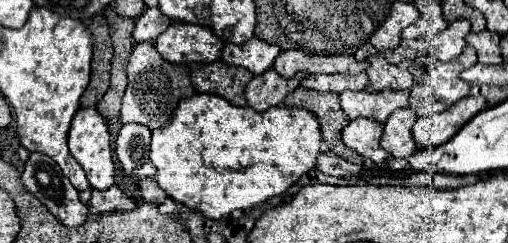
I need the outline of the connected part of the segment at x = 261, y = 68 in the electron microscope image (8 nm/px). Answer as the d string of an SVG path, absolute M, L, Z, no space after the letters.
M252 37L244 45L232 45L232 43L224 45L222 59L230 65L240 65L252 71L254 75L260 75L272 67L278 53L280 49L276 45L270 45L258 37Z

